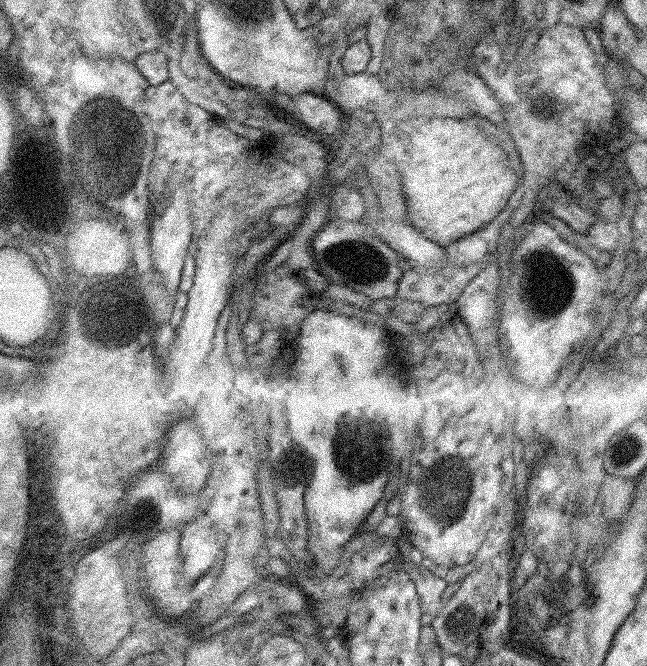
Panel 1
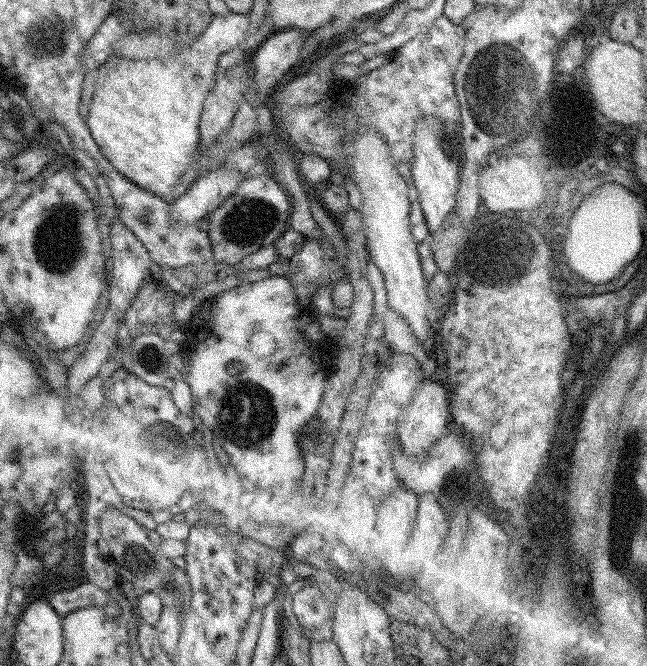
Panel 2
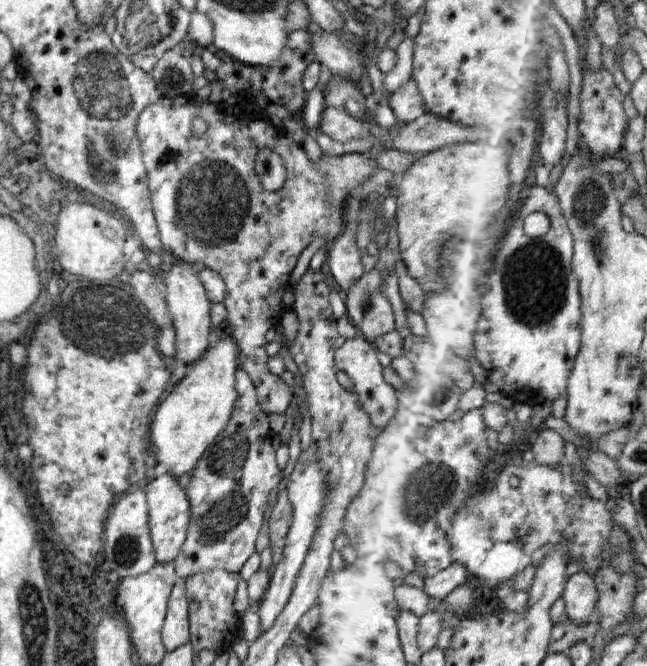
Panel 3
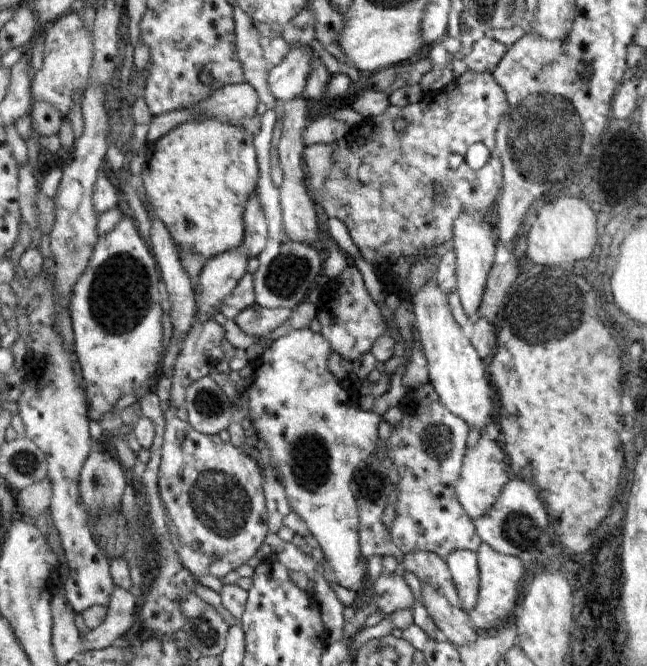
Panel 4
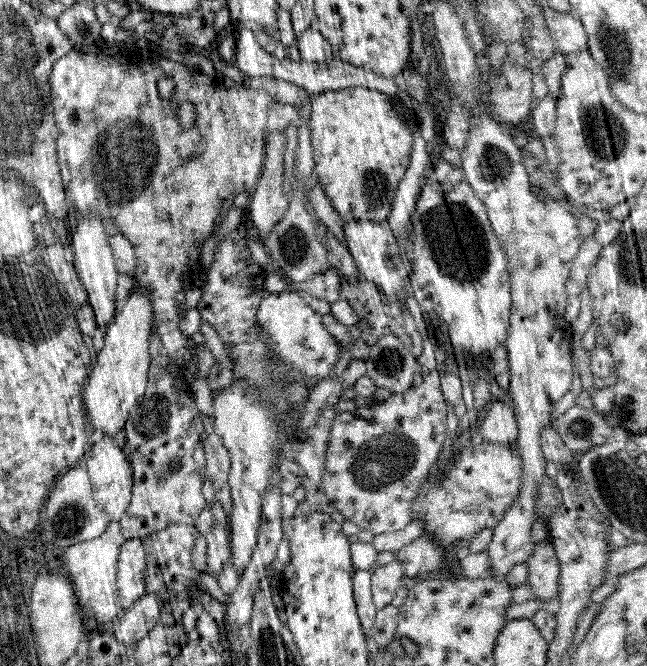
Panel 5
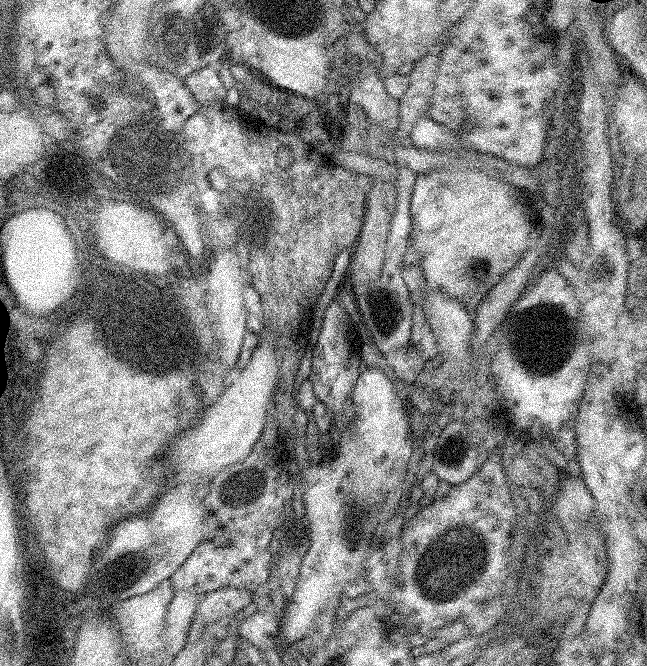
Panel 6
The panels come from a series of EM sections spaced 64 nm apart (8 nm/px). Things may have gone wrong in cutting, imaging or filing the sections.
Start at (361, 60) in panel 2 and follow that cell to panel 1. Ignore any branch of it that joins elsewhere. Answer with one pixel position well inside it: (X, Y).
(189, 87)

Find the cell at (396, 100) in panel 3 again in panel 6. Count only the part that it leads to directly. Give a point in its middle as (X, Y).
(428, 135)

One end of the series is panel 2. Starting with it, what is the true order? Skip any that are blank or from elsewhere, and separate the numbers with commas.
2, 1, 4, 6, 5, 3

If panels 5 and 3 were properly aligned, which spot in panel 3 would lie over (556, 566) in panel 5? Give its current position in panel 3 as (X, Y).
(596, 595)

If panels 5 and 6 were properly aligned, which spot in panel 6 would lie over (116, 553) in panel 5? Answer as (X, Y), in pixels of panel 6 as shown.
(160, 611)

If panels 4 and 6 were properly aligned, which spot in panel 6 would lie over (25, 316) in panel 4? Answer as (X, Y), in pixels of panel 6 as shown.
(640, 361)

